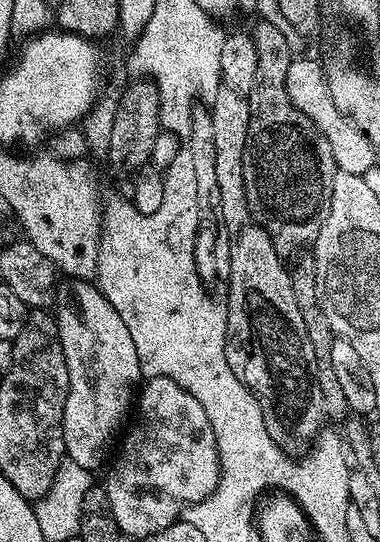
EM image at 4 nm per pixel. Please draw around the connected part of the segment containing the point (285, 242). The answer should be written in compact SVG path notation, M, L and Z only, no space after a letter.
M260 19L257 20L257 22L258 22L257 25L254 26L253 29L250 29L251 39L253 43L256 44L257 77L254 79L252 89L249 90L249 92L246 94L248 98L248 106L250 107L250 127L248 128L248 134L246 135L246 151L242 155L242 179L246 183L246 199L248 200L249 207L251 207L252 209L252 215L253 217L256 218L258 224L262 228L264 228L264 230L266 231L266 235L270 235L270 239L274 243L274 247L276 248L276 250L278 250L278 252L280 252L280 254L282 255L288 255L288 253L292 253L292 252L293 252L292 254L295 254L297 251L300 251L300 250L295 251L295 249L300 249L303 247L303 245L311 246L313 242L315 242L316 237L319 235L320 228L322 227L322 223L324 222L324 220L326 219L326 215L328 214L328 208L330 207L330 197L332 195L332 192L334 191L334 179L336 178L338 170L336 167L336 160L332 158L332 152L330 151L330 143L326 143L326 139L324 138L324 136L322 136L322 134L320 134L320 132L318 131L318 127L315 125L315 123L313 123L312 120L310 120L306 115L302 115L302 111L298 111L298 107L294 107L294 103L290 103L290 95L286 91L286 71L290 71L290 63L292 62L292 60L294 60L294 52L292 53L292 45L290 42L288 42L287 36L289 34L285 32L285 30L280 29L278 26L272 25L270 22L266 20Z

